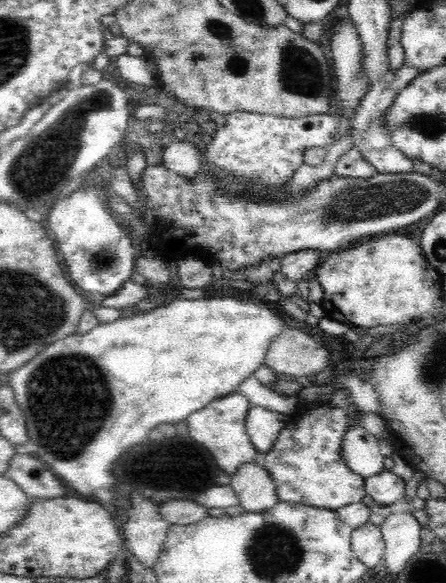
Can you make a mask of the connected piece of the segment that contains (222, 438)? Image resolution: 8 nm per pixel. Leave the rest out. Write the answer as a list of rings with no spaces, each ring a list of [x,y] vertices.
[[[234,392],[213,400],[206,408],[191,414],[186,421],[188,434],[199,441],[199,444],[207,447],[217,466],[230,476],[235,476],[241,465],[246,462],[260,461],[262,456],[246,431],[246,419],[250,408],[246,397]]]

